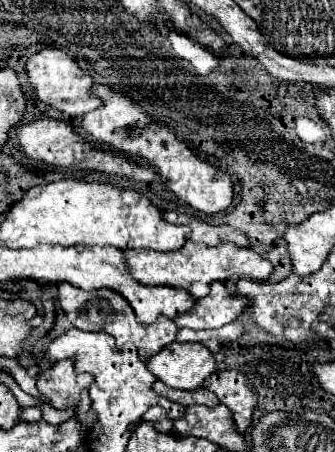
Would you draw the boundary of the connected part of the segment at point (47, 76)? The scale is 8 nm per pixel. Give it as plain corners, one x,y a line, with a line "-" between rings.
43,49
35,53
31,59
27,59
25,73
35,91
37,101
43,101
45,105
61,111
67,117
81,117
101,105
101,101
91,93
91,85
93,85
91,77
83,69
79,69
79,65
63,51

